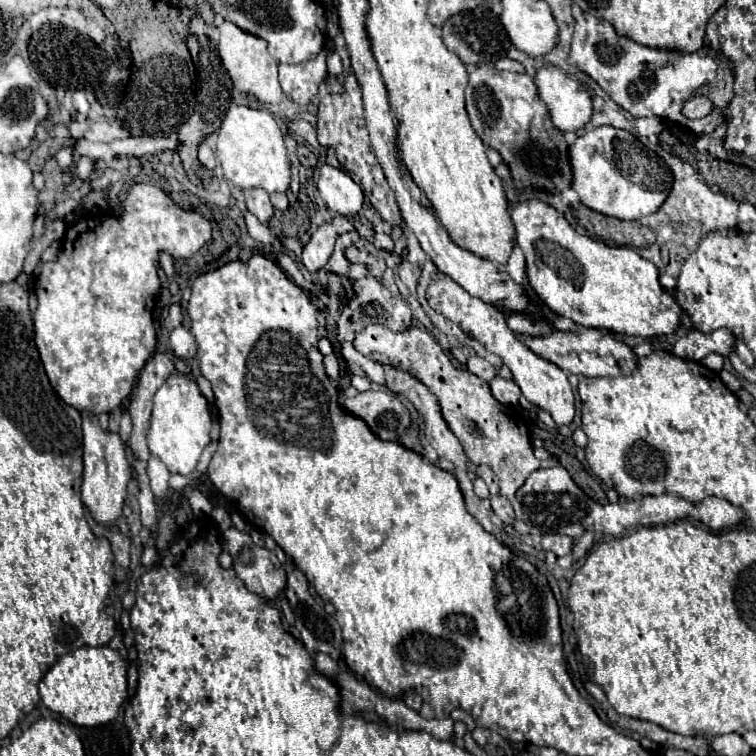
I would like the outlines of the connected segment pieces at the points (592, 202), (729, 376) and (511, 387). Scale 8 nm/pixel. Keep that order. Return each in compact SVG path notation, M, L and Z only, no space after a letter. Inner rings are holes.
M598 127L582 137L576 139L576 143L570 147L570 163L572 163L572 171L574 171L574 181L572 181L572 189L580 195L580 201L602 213L608 217L616 217L616 219L640 219L644 215L656 213L660 209L660 205L666 201L674 177L670 173L670 169L666 167L666 163L662 163L662 159L650 151L648 147L644 147L640 143L640 139L636 139L632 133L624 131L624 129L616 129L616 127Z
M722 370L720 372L720 378L723 383L733 392L737 392L742 387L742 381L734 374L728 372L727 370Z
M494 377L490 381L490 389L492 389L492 395L502 403L502 405L518 405L520 401L520 387L514 383L514 381L506 381L502 377Z

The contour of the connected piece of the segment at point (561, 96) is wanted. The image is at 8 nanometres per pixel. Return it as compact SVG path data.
M546 65L536 73L536 85L542 101L548 105L552 123L560 131L580 131L592 117L592 97L562 69Z

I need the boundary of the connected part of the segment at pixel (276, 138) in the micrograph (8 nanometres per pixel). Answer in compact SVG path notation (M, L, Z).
M230 107L218 133L216 157L224 169L224 177L238 189L262 187L268 193L286 191L290 187L290 163L284 145L284 135L278 121L268 111L248 109L248 107Z

